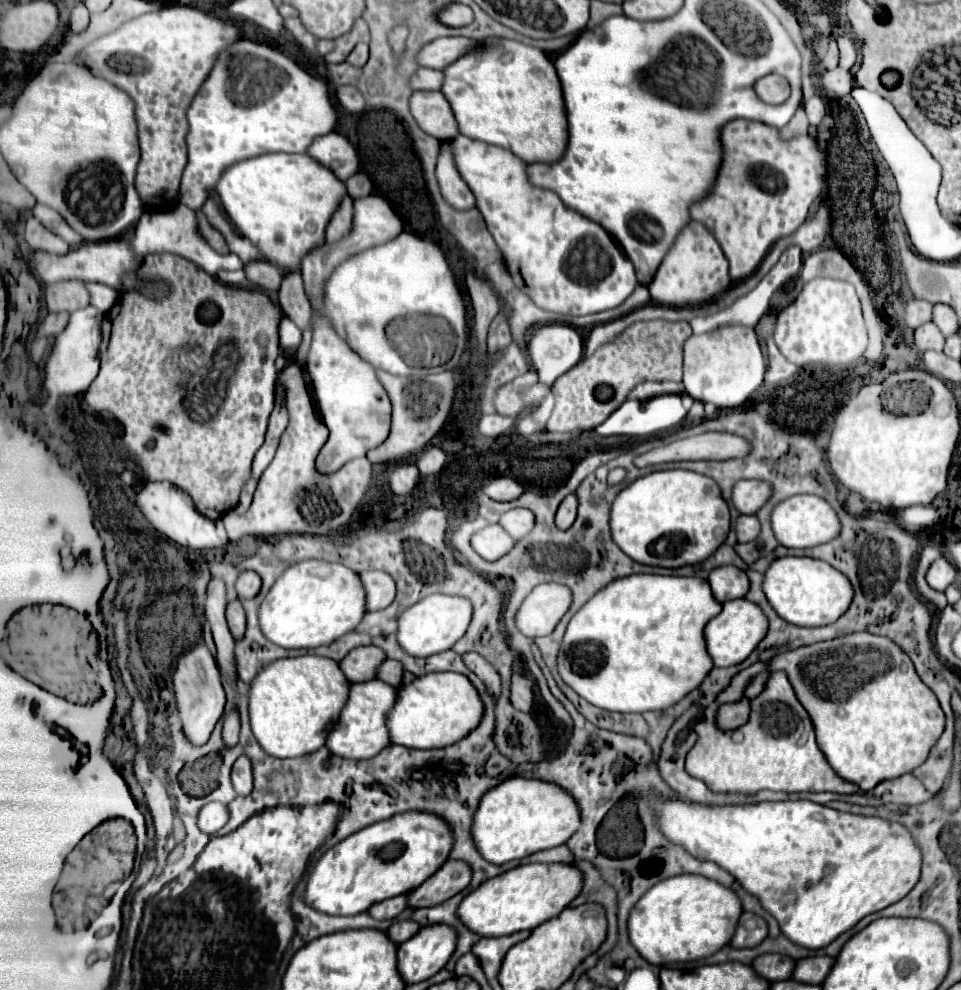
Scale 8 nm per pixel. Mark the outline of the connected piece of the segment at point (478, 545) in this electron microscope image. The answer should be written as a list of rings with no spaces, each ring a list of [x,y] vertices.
[[[492,524],[492,526],[478,530],[470,538],[470,544],[476,554],[480,554],[488,562],[494,562],[494,560],[502,558],[504,552],[508,552],[514,546],[514,538],[508,536],[508,532],[504,528],[500,528],[498,524]]]

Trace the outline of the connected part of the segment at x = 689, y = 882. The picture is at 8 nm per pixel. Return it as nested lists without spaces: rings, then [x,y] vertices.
[[[680,874],[654,884],[638,904],[634,904],[628,916],[628,936],[632,946],[650,964],[690,962],[712,956],[712,952],[726,946],[740,914],[740,900],[730,888],[698,874]]]

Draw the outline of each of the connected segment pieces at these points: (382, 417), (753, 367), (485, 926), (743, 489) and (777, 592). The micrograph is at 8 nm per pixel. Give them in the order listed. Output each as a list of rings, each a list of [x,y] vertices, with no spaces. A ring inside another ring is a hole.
[[[324,320],[314,322],[314,334],[308,350],[308,374],[320,416],[330,430],[330,438],[316,460],[316,468],[320,472],[336,472],[348,460],[364,456],[370,448],[376,448],[386,440],[392,408],[386,390],[376,378],[374,366],[350,350]]]
[[[748,326],[718,328],[718,330],[708,332],[708,334],[690,336],[684,344],[684,388],[686,388],[686,394],[690,394],[694,400],[700,400],[704,404],[710,402],[716,408],[738,408],[738,406],[742,406],[750,398],[750,394],[762,384],[764,370],[766,368],[764,368],[760,344],[756,340],[754,330]]]
[[[524,864],[512,868],[472,890],[458,906],[460,922],[478,936],[504,936],[518,930],[534,930],[558,916],[582,888],[580,870],[572,864]]]
[[[740,480],[732,486],[732,504],[740,514],[756,514],[770,492],[770,486],[762,480]]]
[[[808,556],[776,558],[764,572],[762,590],[776,614],[794,626],[832,624],[852,602],[852,586],[848,578],[830,564]]]

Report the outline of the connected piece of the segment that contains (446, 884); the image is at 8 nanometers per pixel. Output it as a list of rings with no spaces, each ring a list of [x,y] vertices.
[[[446,860],[442,868],[432,874],[424,884],[420,884],[412,894],[408,894],[410,908],[426,908],[436,906],[470,884],[472,870],[466,862],[460,860]]]

